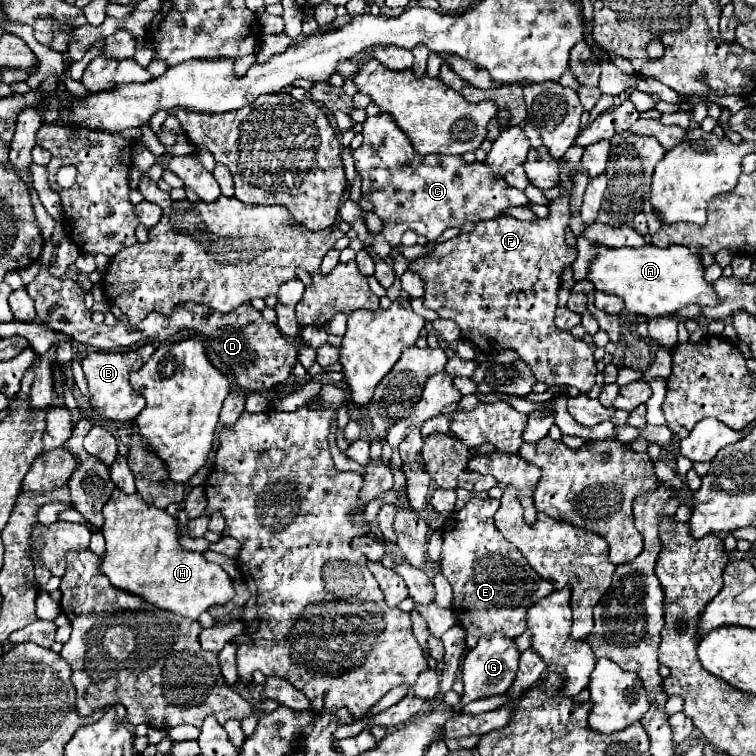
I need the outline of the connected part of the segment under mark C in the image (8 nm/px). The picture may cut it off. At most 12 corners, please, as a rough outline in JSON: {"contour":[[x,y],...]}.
{"contour":[[387,113],[353,151],[391,247],[527,205],[483,163],[419,155]]}

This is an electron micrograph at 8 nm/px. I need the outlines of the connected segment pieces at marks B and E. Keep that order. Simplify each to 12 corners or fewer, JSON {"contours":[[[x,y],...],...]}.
{"contours":[[[155,347],[83,357],[91,411],[107,423],[129,423],[145,399],[129,373]],[[473,497],[445,519],[443,575],[467,649],[527,629],[555,587]]]}

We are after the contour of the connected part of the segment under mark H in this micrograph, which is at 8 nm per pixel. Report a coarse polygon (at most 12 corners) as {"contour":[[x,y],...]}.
{"contour":[[139,493],[103,507],[111,585],[199,619],[231,577]]}

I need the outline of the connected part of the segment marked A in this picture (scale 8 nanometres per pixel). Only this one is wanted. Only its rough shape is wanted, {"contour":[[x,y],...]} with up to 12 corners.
{"contour":[[683,245],[597,247],[589,281],[633,315],[721,299]]}

